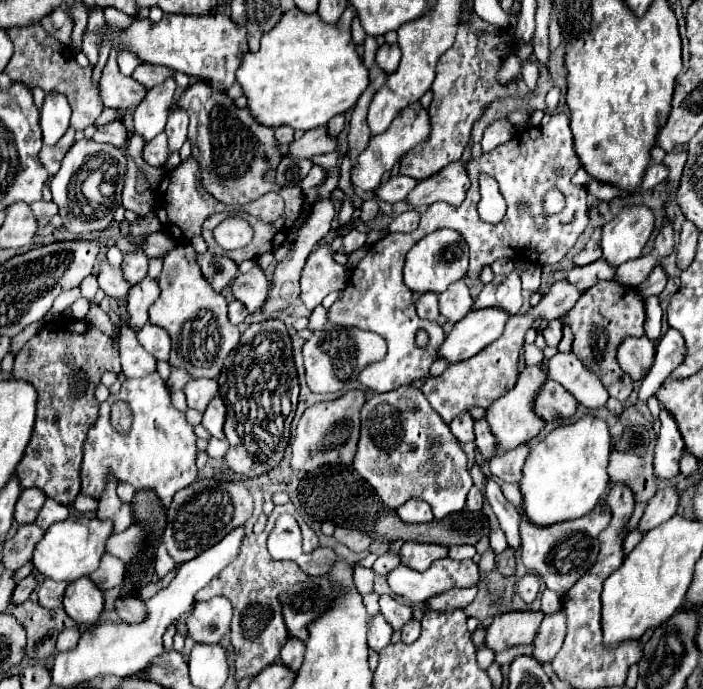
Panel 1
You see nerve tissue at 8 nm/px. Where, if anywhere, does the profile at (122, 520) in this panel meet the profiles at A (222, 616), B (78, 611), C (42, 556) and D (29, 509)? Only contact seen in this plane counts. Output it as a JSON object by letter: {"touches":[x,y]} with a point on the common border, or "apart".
{"A":"apart","B":"apart","C":{"touches":[108,519]},"D":"apart"}

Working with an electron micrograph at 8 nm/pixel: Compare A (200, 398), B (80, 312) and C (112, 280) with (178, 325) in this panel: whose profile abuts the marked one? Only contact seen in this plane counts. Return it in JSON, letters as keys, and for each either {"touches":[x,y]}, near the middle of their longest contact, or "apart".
{"A":{"touches":[205,378]},"B":"apart","C":"apart"}

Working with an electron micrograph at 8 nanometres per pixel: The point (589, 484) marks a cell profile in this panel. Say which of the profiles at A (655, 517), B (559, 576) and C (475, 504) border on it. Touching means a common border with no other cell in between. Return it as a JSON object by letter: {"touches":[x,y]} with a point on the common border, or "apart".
{"A":"apart","B":{"touches":[557,522]},"C":"apart"}

